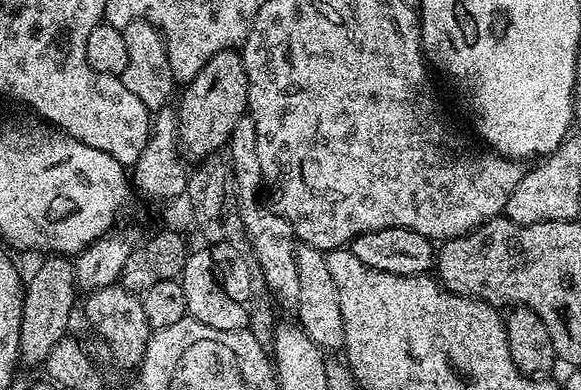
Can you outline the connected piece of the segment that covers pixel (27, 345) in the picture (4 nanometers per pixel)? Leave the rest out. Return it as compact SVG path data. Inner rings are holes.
M47 256L35 270L35 275L25 282L23 311L21 312L21 332L19 333L19 361L25 367L46 363L51 349L65 337L71 326L71 313L76 313L75 264L67 256Z

